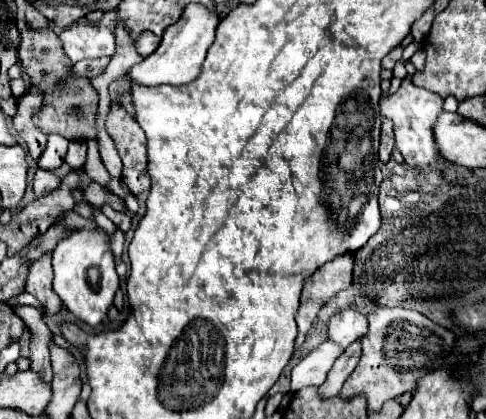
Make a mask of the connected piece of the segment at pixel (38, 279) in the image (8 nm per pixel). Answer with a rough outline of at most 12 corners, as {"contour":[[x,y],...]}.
{"contour":[[50,258],[30,266],[26,292],[44,314],[58,314],[62,302],[52,290]]}

